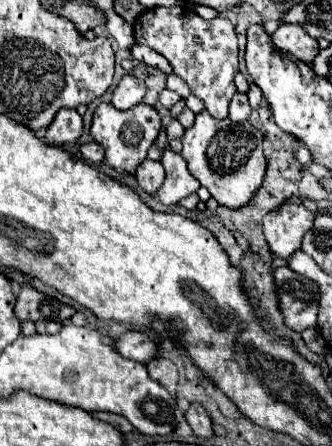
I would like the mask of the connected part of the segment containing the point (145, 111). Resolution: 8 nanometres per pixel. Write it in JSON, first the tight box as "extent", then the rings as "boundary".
{"extent":[91,103,161,173],"boundary":[[[101,103],[95,109],[91,135],[105,149],[105,163],[113,169],[123,169],[127,173],[135,173],[135,169],[147,159],[147,149],[153,145],[161,131],[161,117],[155,107],[137,103],[127,111],[115,109],[111,103]]]}

